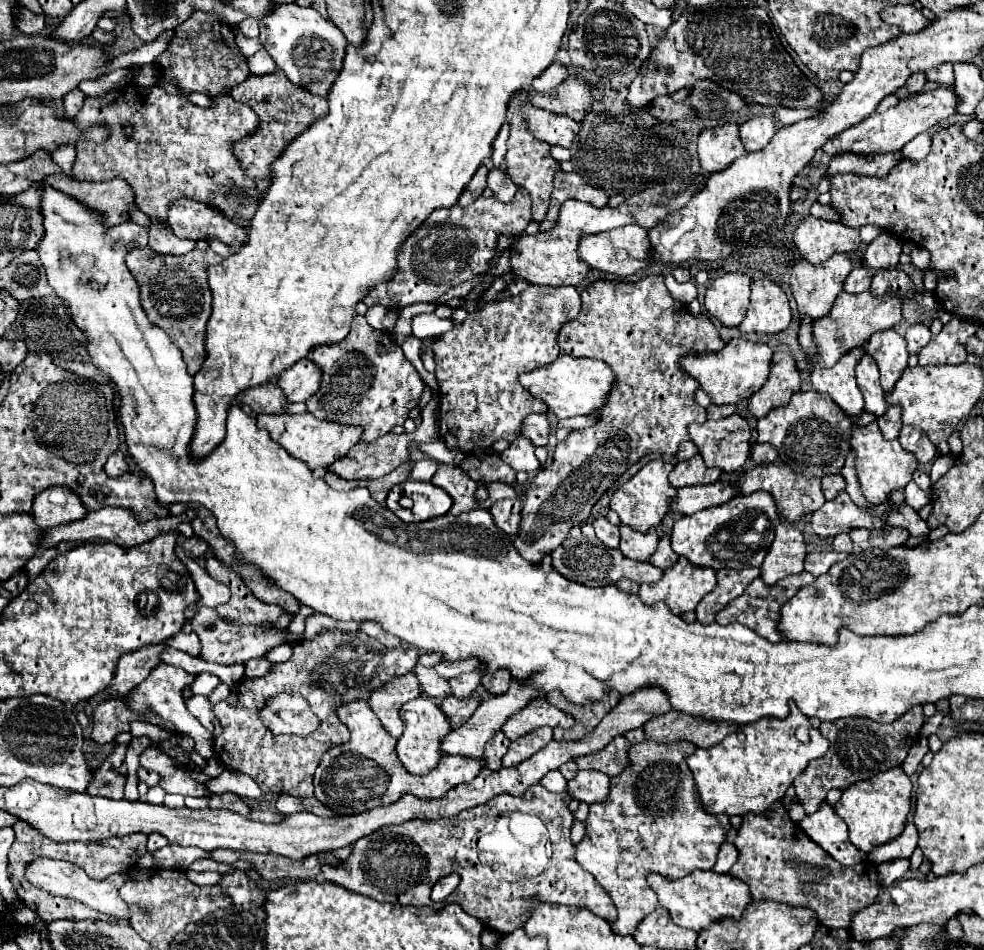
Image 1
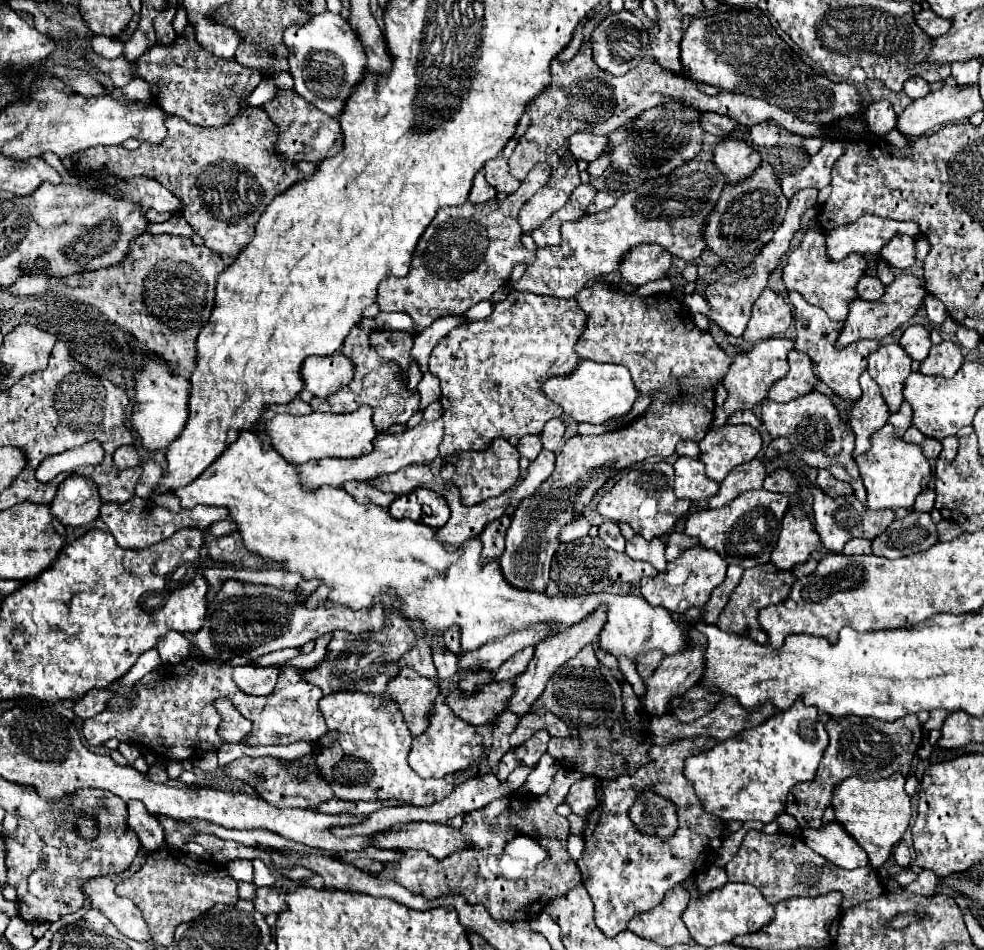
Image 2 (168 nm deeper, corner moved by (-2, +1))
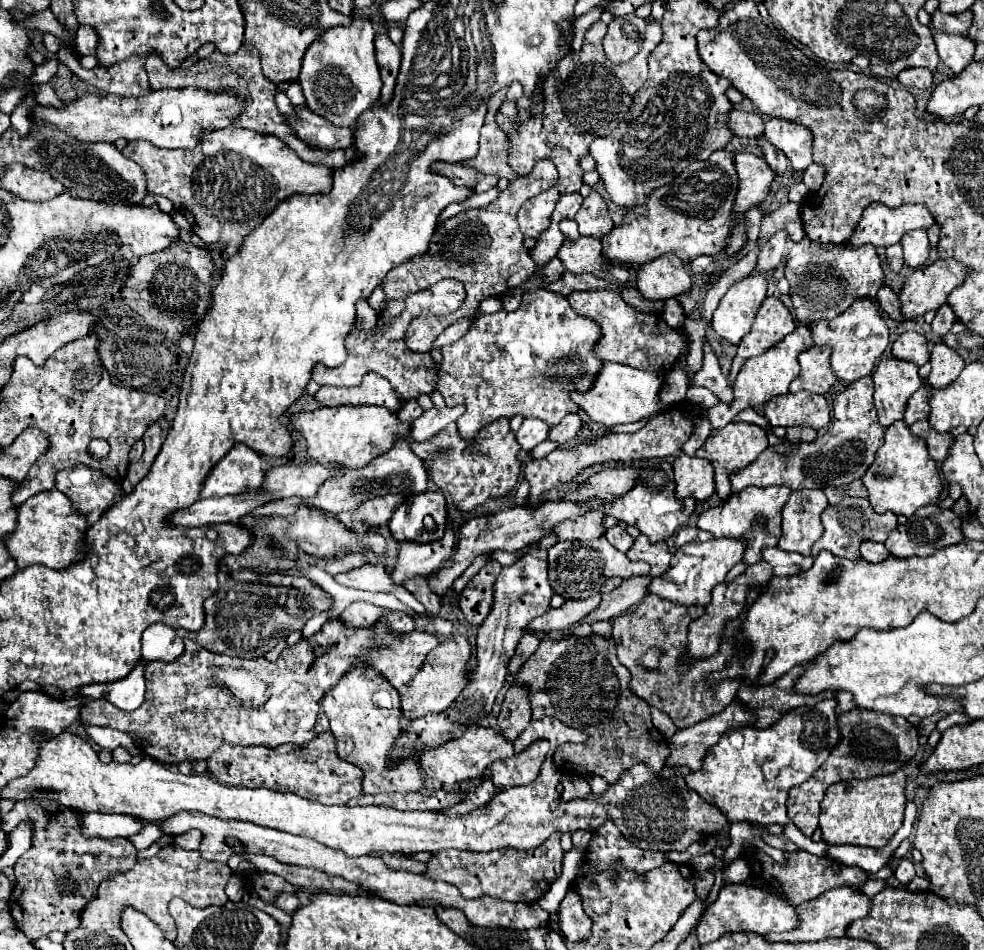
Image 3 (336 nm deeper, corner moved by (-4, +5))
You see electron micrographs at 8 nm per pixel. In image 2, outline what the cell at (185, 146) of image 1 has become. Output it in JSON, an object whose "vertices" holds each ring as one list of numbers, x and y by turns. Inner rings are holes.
{"vertices":[[247,107,245,113,237,113,237,117,229,121,229,125,221,125,221,127,191,125,179,115,165,113,165,127,167,127,167,137,161,145,141,143,139,149,135,151,127,151,121,145,93,147,93,149,85,149,81,153,69,155,69,159,73,161,73,165,79,165,83,171,105,169,105,173,113,173,115,177,121,177,121,179,153,177,185,203,183,217,187,219,189,225,193,225,195,233,205,239,205,245,209,249,221,255,235,257,251,241,253,229,259,217,263,215,267,205,275,199,275,195,283,193,287,187,303,179,301,171,297,171,293,163,279,161,277,157,271,155,277,139,277,127,261,107]]}

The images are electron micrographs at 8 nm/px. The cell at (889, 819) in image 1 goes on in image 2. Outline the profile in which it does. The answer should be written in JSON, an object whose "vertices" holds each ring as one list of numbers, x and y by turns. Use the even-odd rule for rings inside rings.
{"vertices":[[901,773,881,781,861,781,857,777,849,777,837,785,831,805,835,809,835,819,867,851,869,863,875,869,883,867,889,859,893,845,901,841,911,819,911,799,905,791,905,777]]}

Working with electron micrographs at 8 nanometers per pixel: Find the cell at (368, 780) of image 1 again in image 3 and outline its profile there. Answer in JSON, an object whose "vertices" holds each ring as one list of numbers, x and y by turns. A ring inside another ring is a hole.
{"vertices":[[355,667,341,677,341,681,323,695,321,707,329,717,331,731,337,737,337,753,341,759,363,769,363,793,409,793,419,791,423,787,423,779,419,767,413,759,403,761,399,765,387,765,387,753,399,737,401,727,401,709,399,709,399,693,387,681,387,677,371,667]]}

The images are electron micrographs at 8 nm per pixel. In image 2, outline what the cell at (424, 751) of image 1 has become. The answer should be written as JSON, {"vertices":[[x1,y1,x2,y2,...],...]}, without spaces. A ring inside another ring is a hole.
{"vertices":[[437,703,429,713,427,731,421,733,419,737,413,737,409,767,423,779,457,773,467,767,473,767,475,757,481,755,481,745,483,745,483,737,475,731,473,725,461,721,445,703]]}

